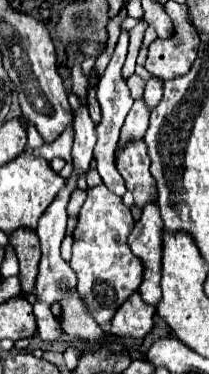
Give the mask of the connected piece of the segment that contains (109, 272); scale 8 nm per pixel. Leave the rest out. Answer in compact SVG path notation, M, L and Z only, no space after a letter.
M104 185L92 187L86 193L88 199L78 213L72 259L68 261L68 265L78 277L78 295L84 299L94 321L98 325L106 325L114 317L118 307L138 289L142 281L142 263L126 245L126 239L134 227L134 219L130 215L130 209L124 207L122 197L116 197Z

